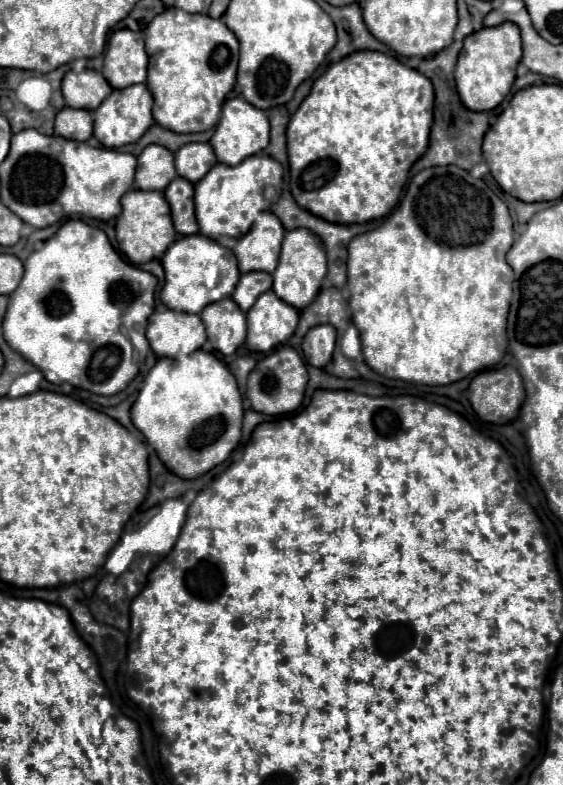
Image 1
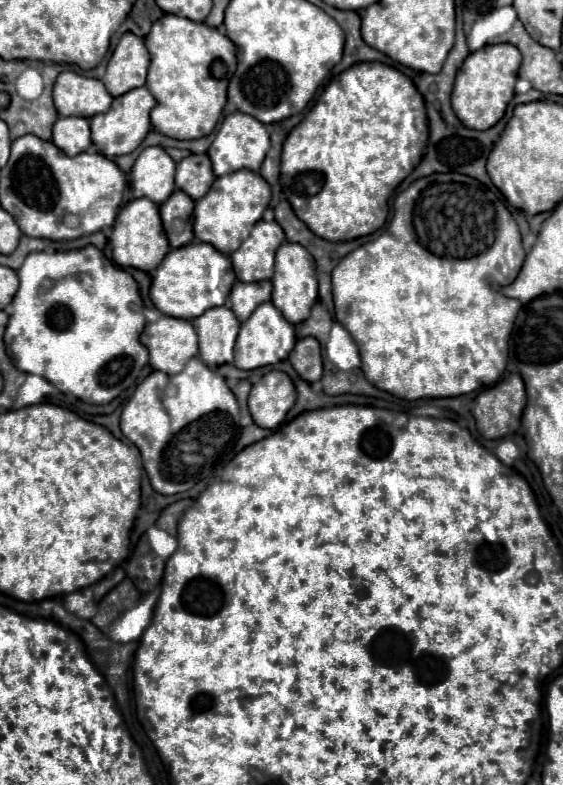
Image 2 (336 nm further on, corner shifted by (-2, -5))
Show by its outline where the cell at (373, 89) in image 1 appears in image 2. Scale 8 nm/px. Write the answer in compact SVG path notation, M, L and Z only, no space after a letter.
M357 63L337 75L307 117L287 135L281 185L293 211L317 237L351 241L383 227L389 197L419 165L427 145L425 101L395 67Z

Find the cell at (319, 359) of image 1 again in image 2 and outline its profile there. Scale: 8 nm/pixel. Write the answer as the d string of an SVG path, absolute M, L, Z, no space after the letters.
M315 337L299 339L289 355L293 369L299 373L301 379L307 383L315 383L321 379L323 363L321 363L321 347Z

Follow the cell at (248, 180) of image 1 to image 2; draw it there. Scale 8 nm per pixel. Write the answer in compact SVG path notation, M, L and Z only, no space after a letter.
M241 169L237 173L229 173L225 177L217 177L211 185L209 193L195 201L195 239L211 243L221 253L229 255L239 249L241 241L249 237L253 225L261 221L263 211L271 201L271 187L269 183L249 169Z

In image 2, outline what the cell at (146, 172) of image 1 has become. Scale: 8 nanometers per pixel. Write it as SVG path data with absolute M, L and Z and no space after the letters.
M145 147L129 173L129 183L133 197L147 197L153 203L161 205L169 193L175 191L175 161L165 153L163 147Z

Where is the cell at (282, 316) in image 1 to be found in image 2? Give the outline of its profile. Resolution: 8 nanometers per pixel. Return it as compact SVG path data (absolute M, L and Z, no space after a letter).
M271 301L261 303L253 311L253 315L241 323L241 333L237 335L235 367L249 371L249 369L265 367L265 365L275 365L275 363L287 359L293 345L295 345L293 325L289 325L289 321L285 321L285 317L281 317L281 313L277 313L277 309Z

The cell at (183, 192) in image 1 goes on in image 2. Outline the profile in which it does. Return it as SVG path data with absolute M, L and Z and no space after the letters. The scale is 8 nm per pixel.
M175 189L173 195L159 207L169 245L173 249L193 241L193 207L193 199L181 189Z

